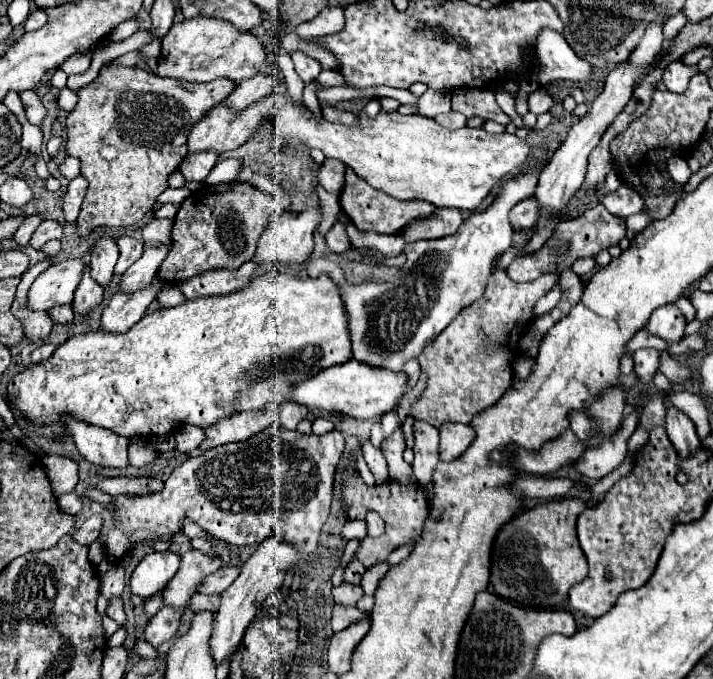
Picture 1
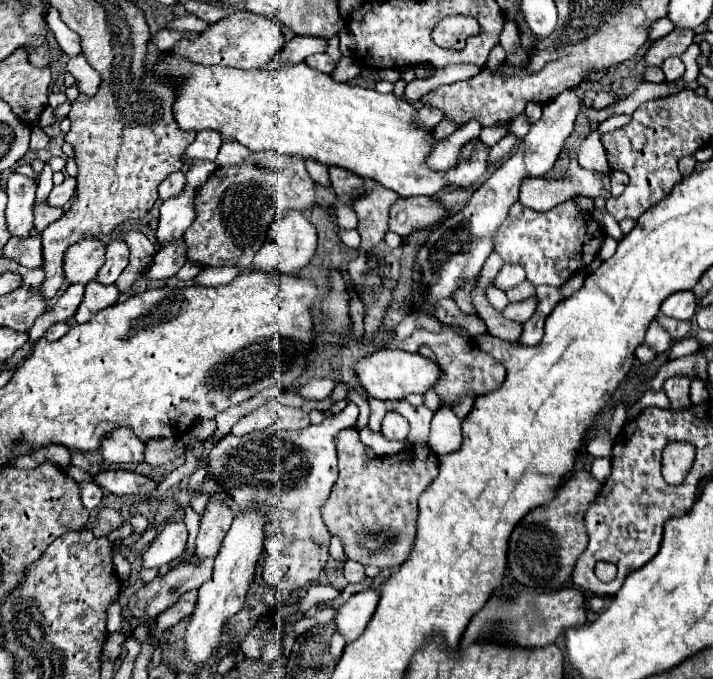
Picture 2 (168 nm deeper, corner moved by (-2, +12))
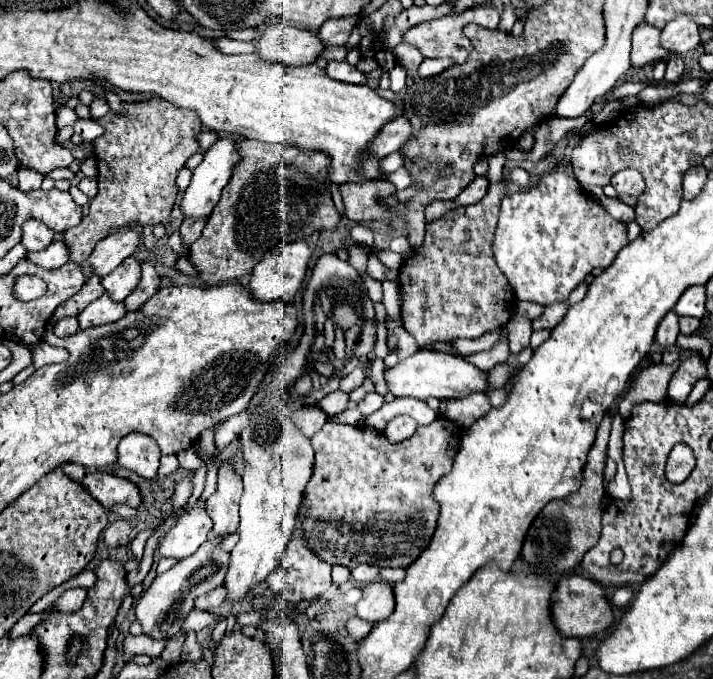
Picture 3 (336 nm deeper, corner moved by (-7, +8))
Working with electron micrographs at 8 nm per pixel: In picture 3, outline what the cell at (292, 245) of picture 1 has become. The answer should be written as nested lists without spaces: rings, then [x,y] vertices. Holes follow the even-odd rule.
[[[293,242],[270,250],[253,268],[251,282],[249,282],[251,296],[261,302],[291,302],[291,298],[295,296],[295,292],[299,290],[307,274],[309,258],[311,258],[311,248],[307,246],[307,242]]]

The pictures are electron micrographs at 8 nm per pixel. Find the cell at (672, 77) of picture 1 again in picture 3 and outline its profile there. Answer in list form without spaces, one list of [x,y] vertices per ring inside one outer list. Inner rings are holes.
[[[669,56],[667,70],[665,70],[665,80],[667,82],[677,82],[681,76],[683,76],[683,60],[679,56]]]

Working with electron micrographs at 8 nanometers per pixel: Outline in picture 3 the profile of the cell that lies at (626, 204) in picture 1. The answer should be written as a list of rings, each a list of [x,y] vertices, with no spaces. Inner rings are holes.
[[[619,170],[613,178],[611,178],[613,188],[617,190],[617,194],[631,194],[631,196],[641,196],[641,192],[645,190],[645,182],[643,176],[637,170]]]

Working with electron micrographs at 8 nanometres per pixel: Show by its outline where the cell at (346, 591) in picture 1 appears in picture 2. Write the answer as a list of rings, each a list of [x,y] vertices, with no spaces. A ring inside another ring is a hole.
[[[346,560],[346,564],[344,564],[344,576],[346,576],[346,580],[348,580],[350,584],[354,584],[354,582],[362,582],[362,580],[366,578],[366,574],[364,574],[364,566],[358,564],[358,562]]]

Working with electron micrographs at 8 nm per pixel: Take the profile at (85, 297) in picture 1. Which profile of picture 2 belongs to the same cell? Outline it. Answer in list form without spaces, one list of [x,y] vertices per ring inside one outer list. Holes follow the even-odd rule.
[[[90,280],[86,284],[86,292],[82,298],[82,304],[78,306],[74,320],[76,322],[88,322],[92,316],[96,316],[100,310],[112,306],[118,300],[118,288],[116,284],[104,286],[98,280]]]

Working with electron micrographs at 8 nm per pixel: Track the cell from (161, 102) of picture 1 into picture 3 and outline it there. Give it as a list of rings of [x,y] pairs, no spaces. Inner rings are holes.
[[[159,98],[123,104],[123,108],[123,114],[109,112],[97,120],[105,126],[105,134],[93,142],[97,152],[99,194],[91,200],[89,214],[81,224],[65,232],[65,242],[71,246],[71,260],[79,260],[79,264],[91,256],[97,242],[121,226],[155,226],[165,222],[179,194],[175,178],[199,148],[195,134],[201,130],[201,120],[195,112],[175,108]]]

